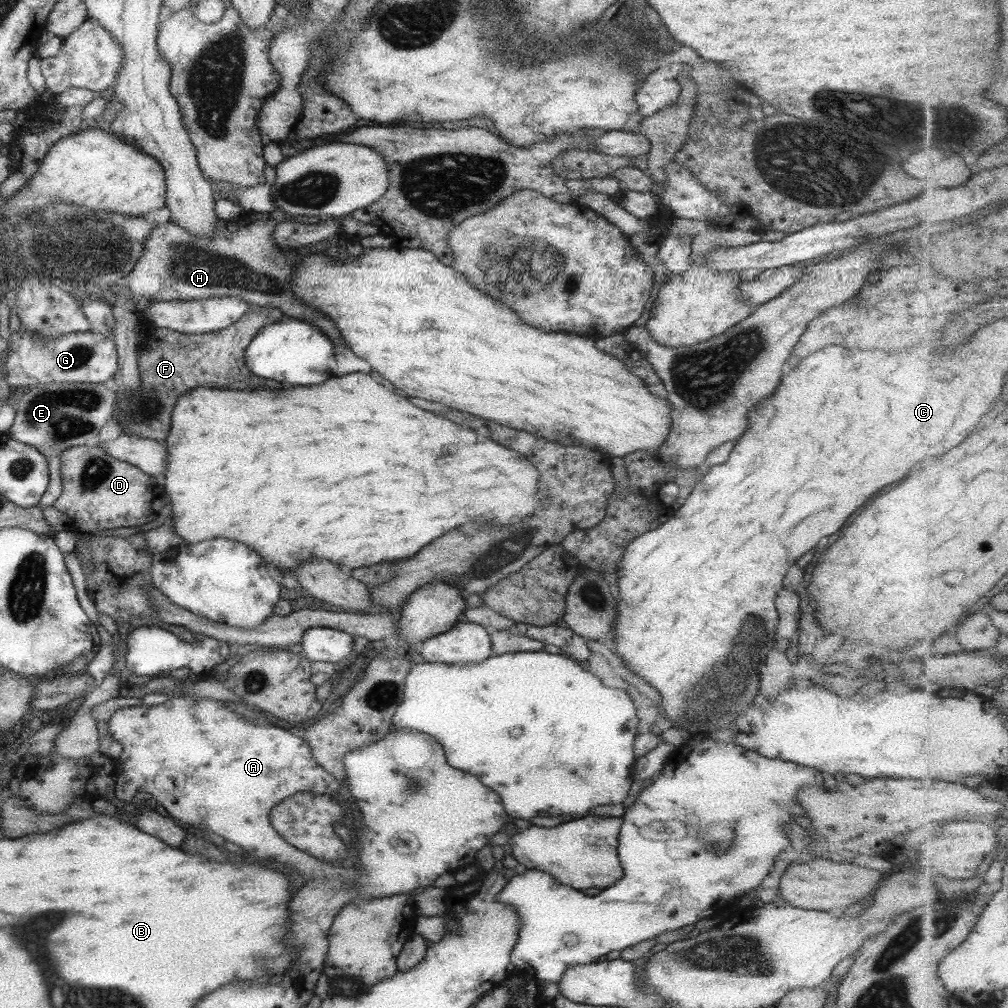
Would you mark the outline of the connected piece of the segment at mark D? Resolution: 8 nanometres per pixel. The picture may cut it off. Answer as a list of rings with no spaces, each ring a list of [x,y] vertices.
[[[97,445],[68,448],[60,454],[60,461],[62,490],[52,507],[65,514],[69,524],[74,526],[71,528],[72,532],[91,534],[97,529],[141,526],[157,518],[157,513],[165,504],[159,492],[160,486],[154,477],[145,475],[132,465],[116,460]]]

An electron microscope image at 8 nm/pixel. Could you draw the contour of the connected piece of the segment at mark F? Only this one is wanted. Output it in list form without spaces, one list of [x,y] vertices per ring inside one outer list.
[[[263,305],[253,306],[229,327],[205,334],[181,334],[165,328],[154,328],[145,339],[137,344],[137,371],[141,379],[135,397],[118,397],[117,410],[112,419],[121,432],[139,435],[159,442],[165,440],[171,426],[171,411],[177,398],[195,388],[229,388],[229,390],[277,390],[277,382],[261,380],[253,376],[244,364],[244,351],[259,329],[277,322],[277,310]]]

